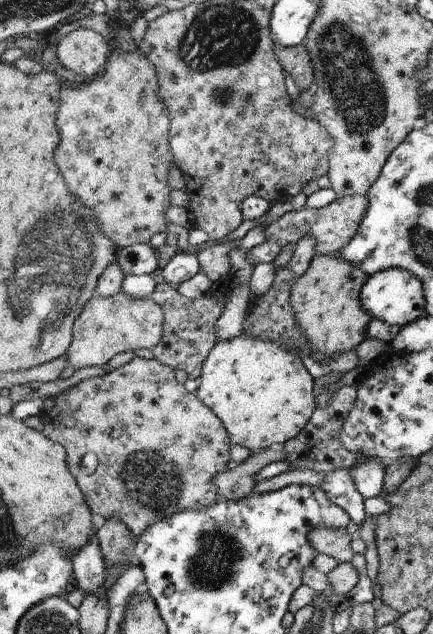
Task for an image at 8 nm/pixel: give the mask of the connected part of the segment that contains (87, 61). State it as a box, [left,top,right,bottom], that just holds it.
[56,29,108,77]

